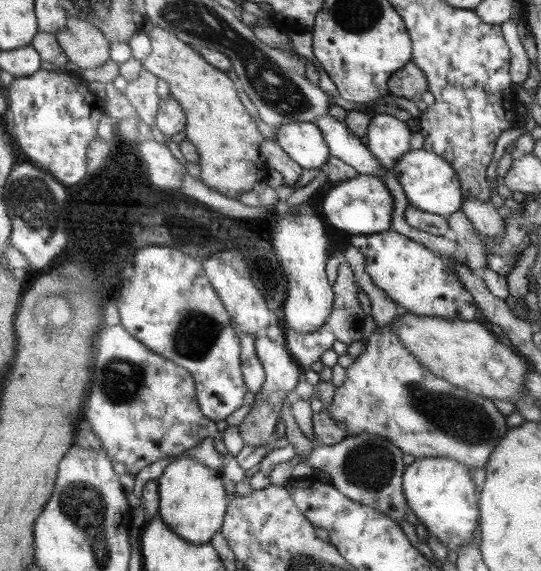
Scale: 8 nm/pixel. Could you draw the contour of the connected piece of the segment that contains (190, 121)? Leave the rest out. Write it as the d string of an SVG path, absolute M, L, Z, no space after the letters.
M147 26L145 29L149 35L150 53L143 57L141 67L155 75L158 79L166 81L171 96L179 103L185 115L184 133L198 154L197 164L199 165L199 180L224 195L235 199L236 195L250 191L254 183L263 181L266 178L266 165L261 159L259 143L263 140L262 135L256 128L256 122L246 112L246 109L236 96L234 83L228 76L219 69L208 65L194 48L179 40L175 35L156 26Z

